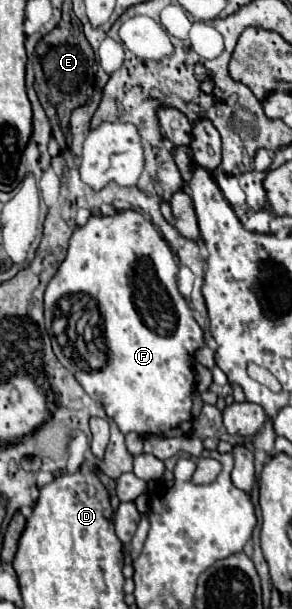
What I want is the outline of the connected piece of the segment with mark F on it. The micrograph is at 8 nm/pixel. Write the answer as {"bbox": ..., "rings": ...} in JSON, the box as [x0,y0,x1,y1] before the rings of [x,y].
{"bbox":[45,208,203,438],"rings":[[[129,208],[123,212],[115,212],[113,216],[91,216],[85,226],[79,226],[69,240],[67,256],[65,256],[63,264],[59,266],[59,272],[53,276],[53,280],[49,282],[49,286],[45,290],[45,326],[47,326],[47,334],[53,342],[55,356],[77,378],[77,382],[83,386],[83,390],[91,398],[95,398],[103,404],[107,416],[111,420],[115,420],[115,424],[119,426],[119,430],[123,434],[137,432],[141,436],[157,434],[157,436],[165,436],[165,438],[191,434],[191,392],[195,388],[193,358],[195,358],[197,348],[203,346],[203,330],[197,324],[197,320],[193,318],[193,312],[187,306],[185,298],[177,290],[177,282],[175,282],[177,270],[179,268],[175,264],[173,252],[167,246],[167,242],[163,240],[163,236],[159,236],[159,230],[145,216],[141,216],[139,212]]]}

